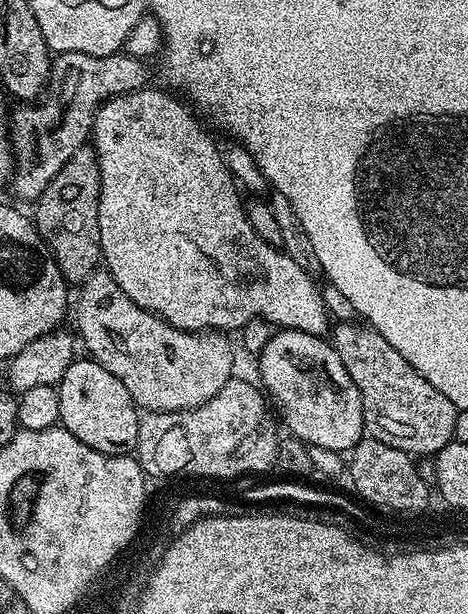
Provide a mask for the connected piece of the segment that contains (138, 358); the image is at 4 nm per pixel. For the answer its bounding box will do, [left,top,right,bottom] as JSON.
[73,269,235,411]

